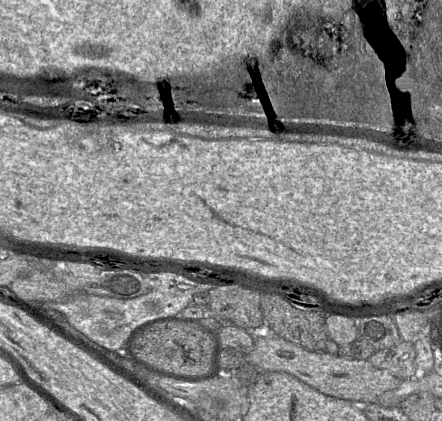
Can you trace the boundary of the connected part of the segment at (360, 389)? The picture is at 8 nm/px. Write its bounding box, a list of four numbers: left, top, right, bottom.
[245,321,402,404]

